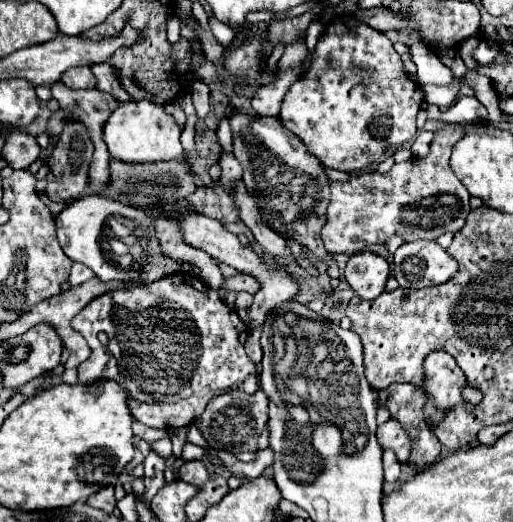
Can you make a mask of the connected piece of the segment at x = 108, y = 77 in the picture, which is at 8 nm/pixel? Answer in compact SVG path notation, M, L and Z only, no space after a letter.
M97 64L97 66L91 66L91 70L93 70L93 74L95 74L95 78L97 78L97 88L99 90L105 90L105 92L109 92L109 94L119 94L119 98L123 98L125 100L125 92L123 92L123 88L119 86L119 82L117 82L117 78L115 78L115 74L113 74L113 68L109 66L107 68L107 64Z

